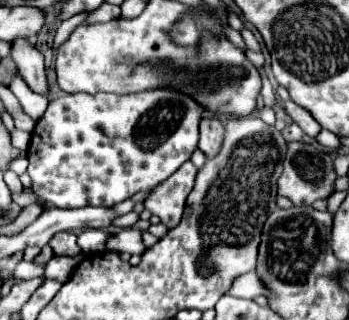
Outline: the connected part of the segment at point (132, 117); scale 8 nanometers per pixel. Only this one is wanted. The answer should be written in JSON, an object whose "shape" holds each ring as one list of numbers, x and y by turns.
{"shape":[[170,87,156,91,140,91,134,95,112,93,76,93,52,99,44,117,36,121,28,147,28,175,32,177,32,191,40,199,60,209,76,207,112,207,138,191,148,191,166,181,184,161,190,159,198,145,198,125,204,107,190,95]]}

